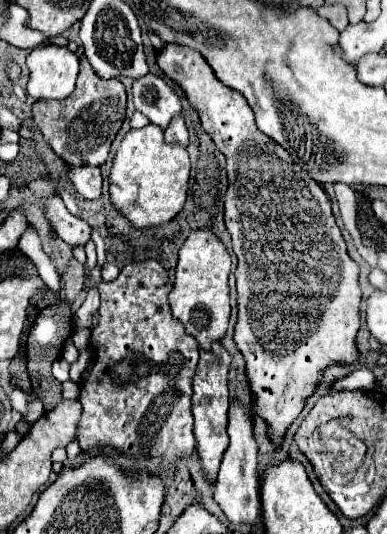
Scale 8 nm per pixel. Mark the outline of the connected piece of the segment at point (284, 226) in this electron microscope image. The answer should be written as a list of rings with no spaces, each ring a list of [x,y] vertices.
[[[166,44],[160,52],[158,52],[158,66],[162,68],[162,72],[174,80],[186,94],[190,106],[198,112],[200,116],[200,122],[202,122],[202,128],[210,134],[210,138],[214,140],[216,148],[226,156],[226,172],[228,172],[228,180],[230,180],[230,186],[228,186],[228,192],[226,192],[226,214],[224,214],[224,222],[226,222],[226,228],[228,232],[232,234],[232,248],[234,248],[234,254],[238,256],[238,266],[236,266],[236,288],[238,288],[238,322],[236,322],[236,332],[234,332],[234,340],[236,340],[236,346],[238,350],[244,354],[246,358],[246,374],[248,374],[248,380],[250,380],[250,386],[256,394],[256,412],[268,422],[268,428],[270,428],[270,434],[272,434],[272,440],[274,442],[280,442],[284,430],[296,420],[296,416],[300,414],[302,406],[304,406],[304,400],[314,392],[316,388],[316,382],[318,382],[318,376],[320,376],[320,370],[324,370],[328,364],[332,362],[352,362],[358,358],[358,350],[356,350],[356,332],[360,328],[360,314],[358,314],[358,308],[360,308],[360,286],[358,286],[358,264],[348,256],[346,252],[346,242],[342,238],[342,232],[336,224],[336,218],[332,214],[332,208],[330,208],[330,198],[328,194],[324,192],[324,188],[310,178],[308,172],[300,170],[300,166],[296,166],[290,158],[288,152],[284,152],[284,148],[278,144],[278,142],[272,142],[272,138],[268,138],[266,134],[262,134],[258,128],[256,128],[256,122],[254,122],[254,114],[252,114],[252,108],[248,106],[246,98],[224,86],[212,72],[212,68],[208,66],[208,62],[204,60],[204,56],[200,56],[198,50],[192,50],[188,46],[178,46],[178,44]]]

